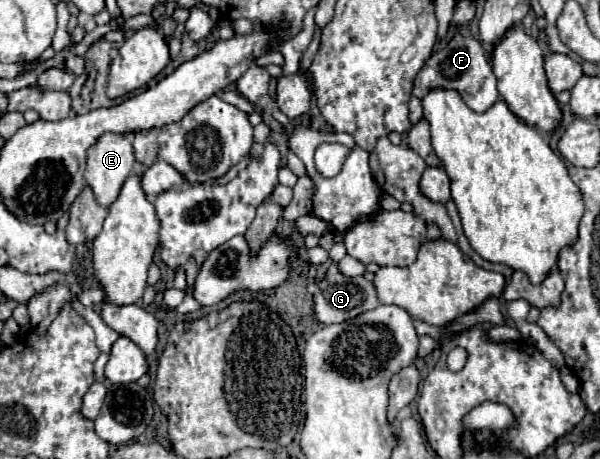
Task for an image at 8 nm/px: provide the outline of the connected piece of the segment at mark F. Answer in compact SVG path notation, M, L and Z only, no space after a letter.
M458 28L456 34L446 42L444 48L436 50L428 62L422 66L414 80L414 90L412 94L422 98L430 88L454 88L460 92L464 102L474 110L474 112L484 112L488 110L496 100L498 100L498 88L496 88L496 76L490 68L490 62L486 58L486 52L472 36L468 28Z

